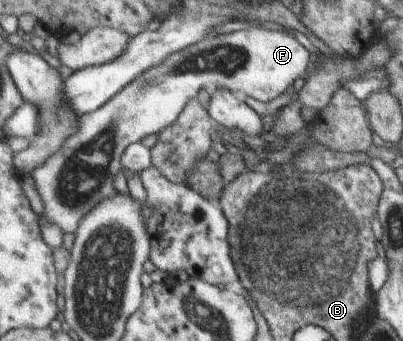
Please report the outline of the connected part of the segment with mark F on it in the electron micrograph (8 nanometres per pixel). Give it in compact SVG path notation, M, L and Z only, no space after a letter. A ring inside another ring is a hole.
M244 29L210 36L184 52L170 55L158 67L140 75L108 104L78 118L74 133L62 143L60 150L29 174L34 180L44 207L38 217L46 223L58 226L64 234L76 234L83 220L96 209L98 204L119 195L116 189L116 177L124 169L122 157L126 149L131 144L140 142L146 135L158 134L164 127L170 126L170 123L173 123L182 109L188 105L189 100L197 95L200 87L204 87L209 93L222 88L230 92L239 91L246 97L268 102L280 95L292 81L296 81L296 77L308 73L312 62L311 48L298 35L262 29Z

